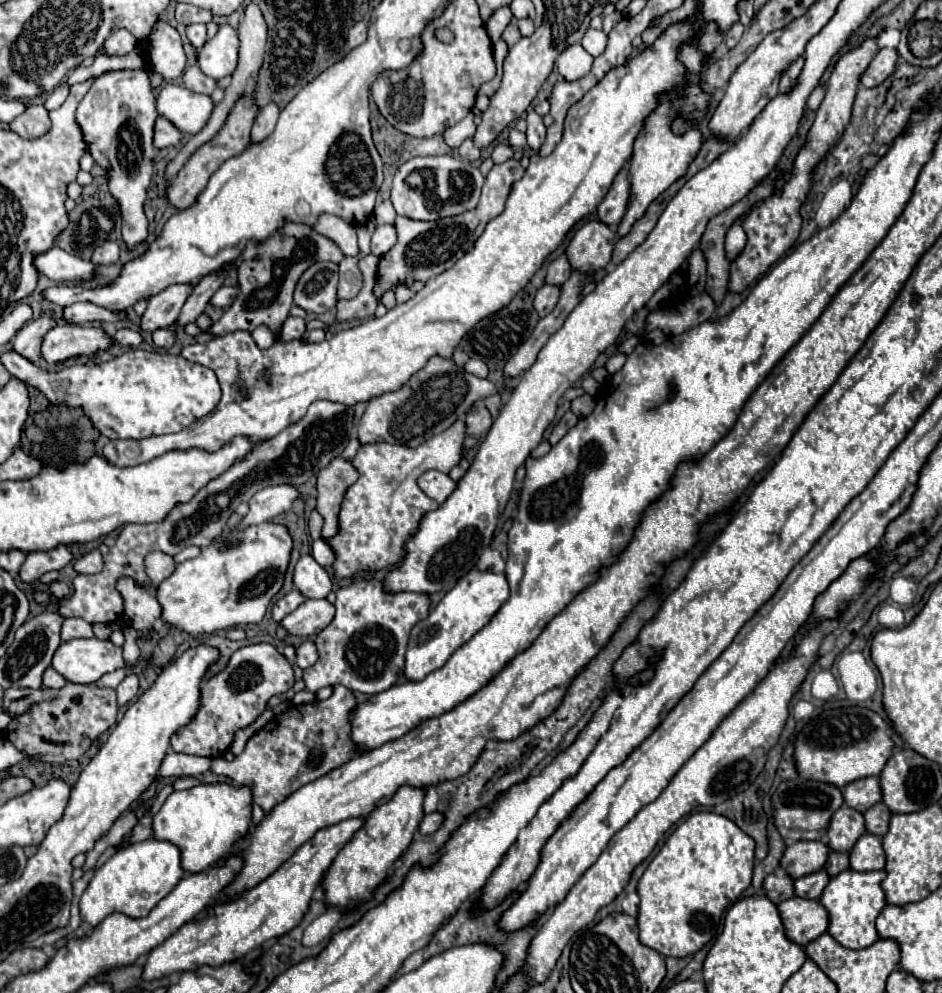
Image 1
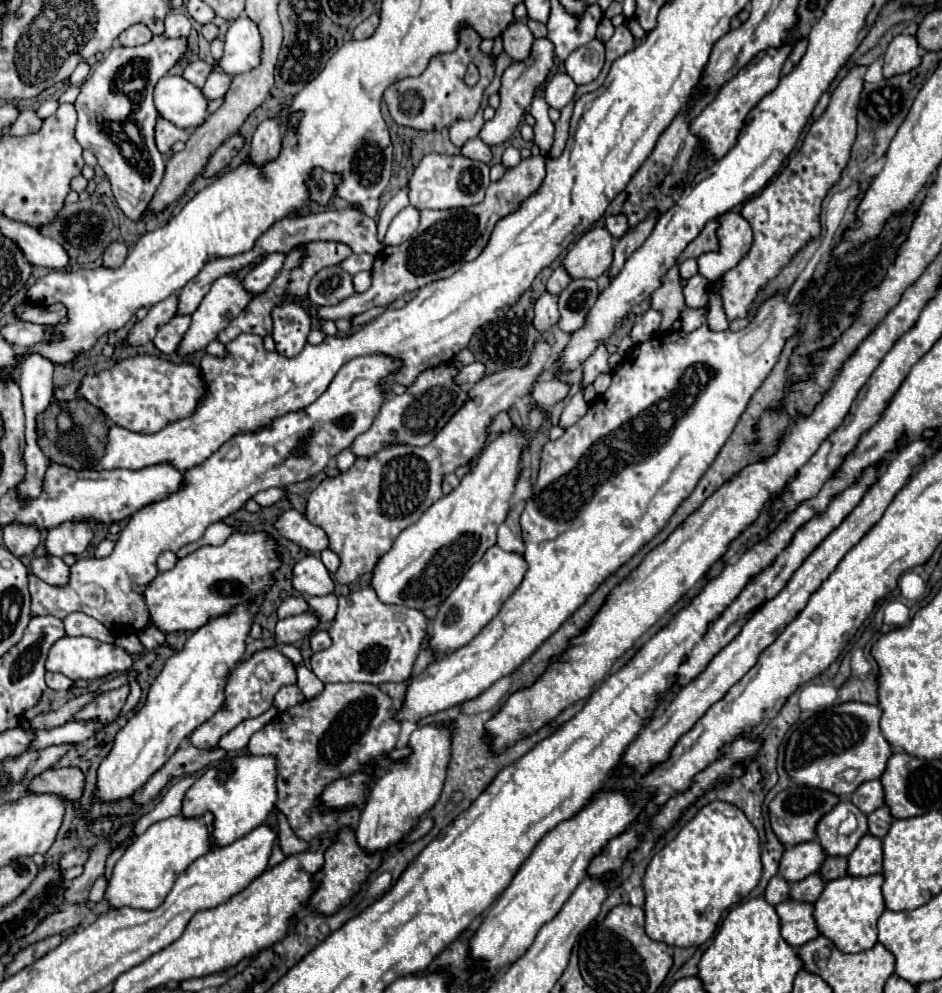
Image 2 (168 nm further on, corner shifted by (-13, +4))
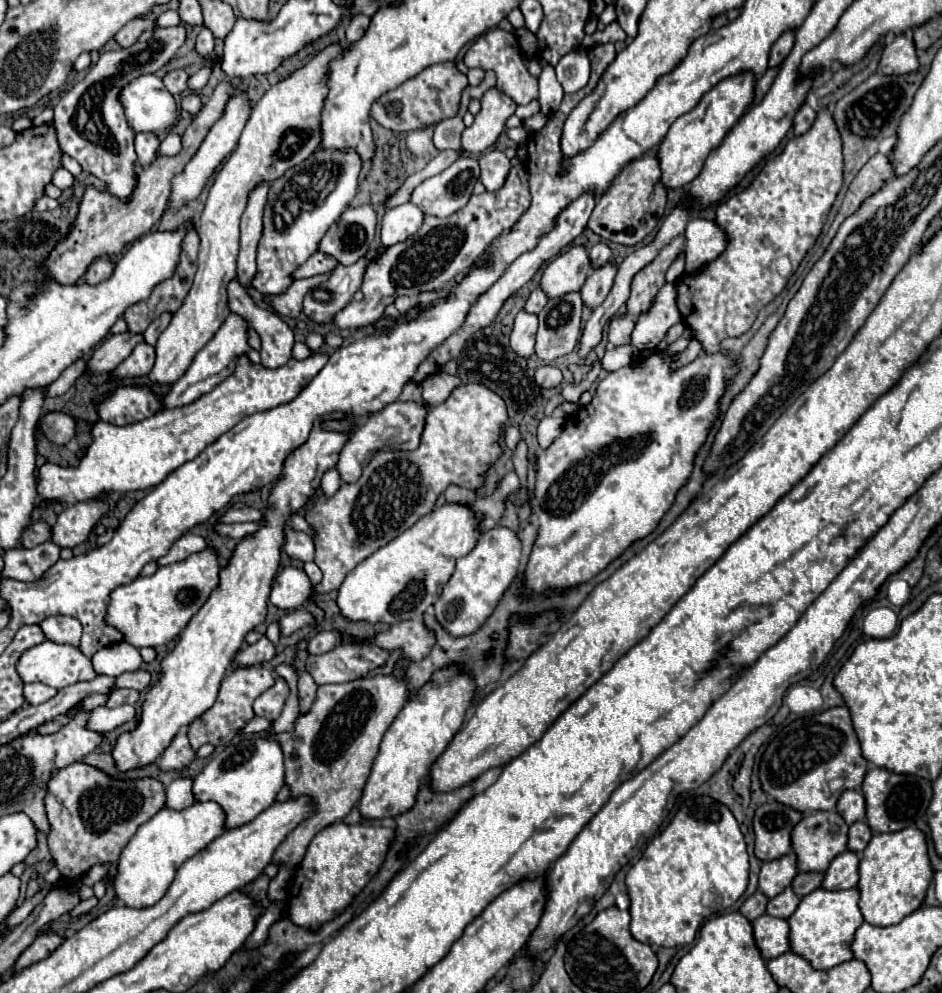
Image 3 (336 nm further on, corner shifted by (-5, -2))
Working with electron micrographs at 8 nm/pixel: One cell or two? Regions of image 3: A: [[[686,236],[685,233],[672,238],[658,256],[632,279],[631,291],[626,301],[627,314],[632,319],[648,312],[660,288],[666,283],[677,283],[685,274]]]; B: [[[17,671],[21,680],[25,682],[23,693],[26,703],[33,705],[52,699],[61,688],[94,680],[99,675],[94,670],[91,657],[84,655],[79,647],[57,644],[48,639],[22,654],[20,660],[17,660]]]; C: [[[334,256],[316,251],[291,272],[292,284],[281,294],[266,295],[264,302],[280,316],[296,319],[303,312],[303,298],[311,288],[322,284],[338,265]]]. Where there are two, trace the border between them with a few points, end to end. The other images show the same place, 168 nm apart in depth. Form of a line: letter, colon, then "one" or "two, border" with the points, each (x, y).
A: two, border (682, 255), (665, 272), (667, 282)
B: two, border (25, 683), (39, 681), (59, 690)
C: two, border (332, 271), (328, 270), (309, 277), (293, 280)

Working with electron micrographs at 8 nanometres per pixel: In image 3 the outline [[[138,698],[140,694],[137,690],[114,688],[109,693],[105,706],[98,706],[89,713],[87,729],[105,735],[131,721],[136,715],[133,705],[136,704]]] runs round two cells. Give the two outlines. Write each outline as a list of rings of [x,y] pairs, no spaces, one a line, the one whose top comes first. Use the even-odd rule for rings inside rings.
[[[115,688],[109,693],[109,698],[105,704],[108,708],[117,708],[123,704],[136,704],[138,698],[140,698],[139,692],[133,689],[118,689]]]
[[[123,704],[117,708],[98,706],[89,713],[87,729],[92,729],[102,735],[115,730],[122,724],[135,718],[136,712],[133,705]]]

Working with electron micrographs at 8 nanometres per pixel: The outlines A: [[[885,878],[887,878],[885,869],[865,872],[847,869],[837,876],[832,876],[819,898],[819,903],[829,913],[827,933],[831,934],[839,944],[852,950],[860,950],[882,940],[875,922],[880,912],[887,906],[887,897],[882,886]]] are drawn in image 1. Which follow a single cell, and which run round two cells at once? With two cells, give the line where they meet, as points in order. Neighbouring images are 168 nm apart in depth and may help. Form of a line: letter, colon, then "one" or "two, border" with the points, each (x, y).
A: one

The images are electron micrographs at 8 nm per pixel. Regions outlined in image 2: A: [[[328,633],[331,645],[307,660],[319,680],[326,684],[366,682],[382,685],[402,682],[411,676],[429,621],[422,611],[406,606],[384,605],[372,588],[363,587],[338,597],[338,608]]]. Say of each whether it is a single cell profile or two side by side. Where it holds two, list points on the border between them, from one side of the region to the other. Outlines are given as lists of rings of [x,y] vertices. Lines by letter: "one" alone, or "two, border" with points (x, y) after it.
A: one

